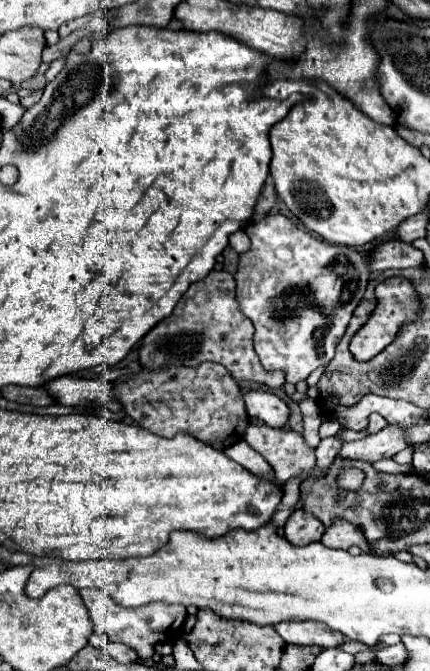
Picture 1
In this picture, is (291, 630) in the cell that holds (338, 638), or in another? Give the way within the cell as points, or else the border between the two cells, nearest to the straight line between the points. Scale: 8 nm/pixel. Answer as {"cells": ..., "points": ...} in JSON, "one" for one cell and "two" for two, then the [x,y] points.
{"cells":"one","points":[[315,635]]}

